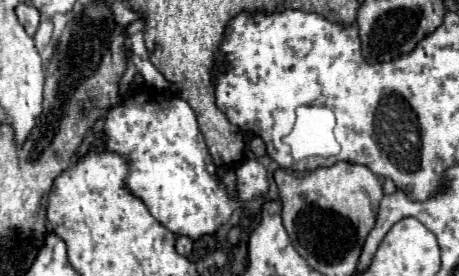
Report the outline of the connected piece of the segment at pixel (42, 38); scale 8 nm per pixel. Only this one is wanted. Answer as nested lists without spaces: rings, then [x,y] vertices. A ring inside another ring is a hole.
[[[44,18],[44,20],[40,22],[38,32],[34,34],[34,42],[36,42],[38,52],[44,52],[44,48],[50,46],[50,42],[52,42],[52,30],[54,30],[52,20],[46,20],[46,18]]]

